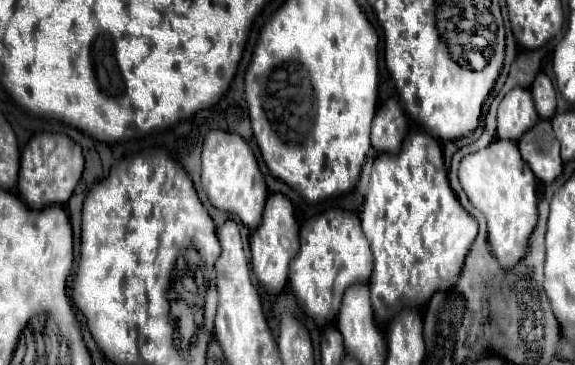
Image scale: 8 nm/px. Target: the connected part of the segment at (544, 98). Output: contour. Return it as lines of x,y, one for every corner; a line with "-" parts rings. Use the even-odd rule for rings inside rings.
540,72
532,86
530,86
530,92
532,92
532,98
534,98
534,106
538,110
538,116
540,118
552,118
556,114
556,88
552,84
552,80

